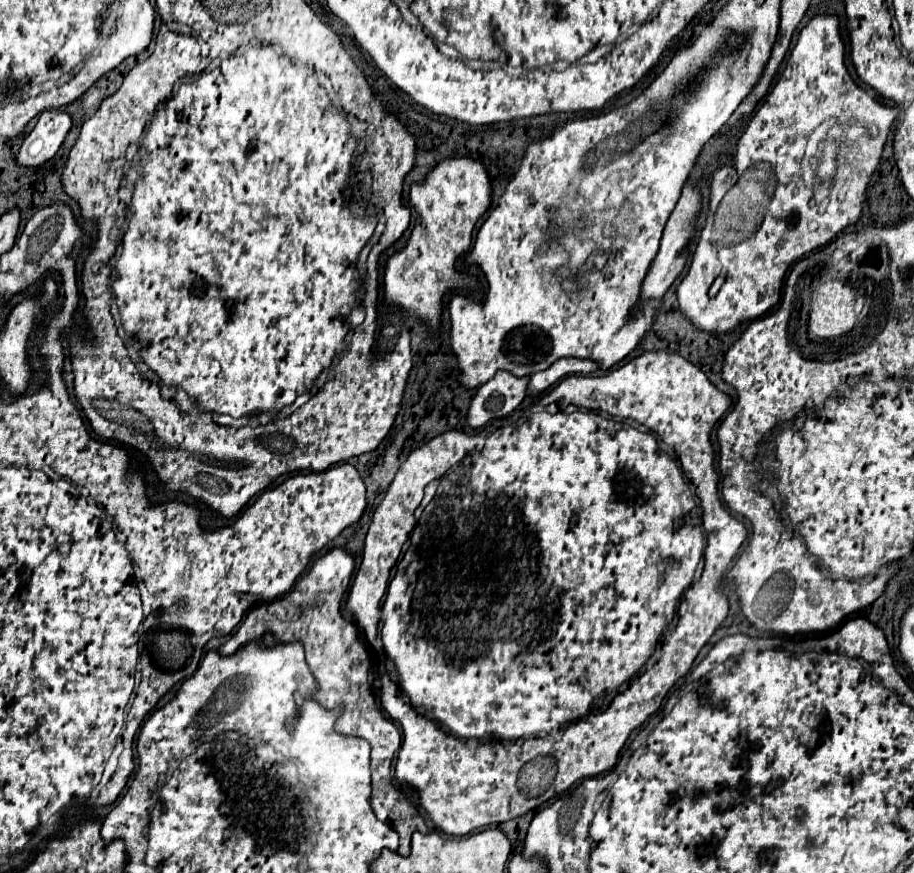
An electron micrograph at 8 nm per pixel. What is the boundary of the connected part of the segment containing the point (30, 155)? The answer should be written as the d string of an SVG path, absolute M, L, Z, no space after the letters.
M61 109L43 111L33 131L25 137L17 161L25 167L37 167L49 161L61 147L67 131L71 129L71 115Z

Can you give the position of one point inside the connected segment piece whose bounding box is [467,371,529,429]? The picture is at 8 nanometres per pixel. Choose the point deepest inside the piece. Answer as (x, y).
(498, 397)

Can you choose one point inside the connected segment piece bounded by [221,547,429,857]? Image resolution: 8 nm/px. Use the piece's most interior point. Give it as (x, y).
(339, 660)

